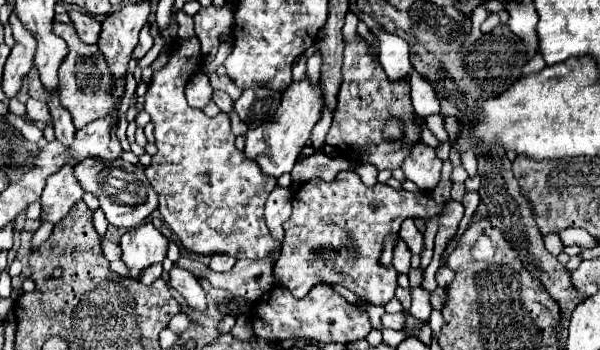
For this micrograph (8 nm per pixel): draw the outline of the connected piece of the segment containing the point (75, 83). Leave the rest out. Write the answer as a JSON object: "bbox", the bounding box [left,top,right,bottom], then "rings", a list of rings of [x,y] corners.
{"bbox":[53,22,113,128],"rings":[[[55,22],[53,26],[55,26],[57,36],[61,36],[69,46],[69,54],[59,68],[59,92],[61,92],[59,98],[61,98],[61,104],[71,112],[75,128],[83,128],[85,124],[93,122],[95,118],[101,118],[111,112],[111,108],[113,108],[113,96],[109,92],[111,74],[105,66],[105,58],[101,56],[97,44],[89,46],[89,44],[81,42],[71,24]]]}

